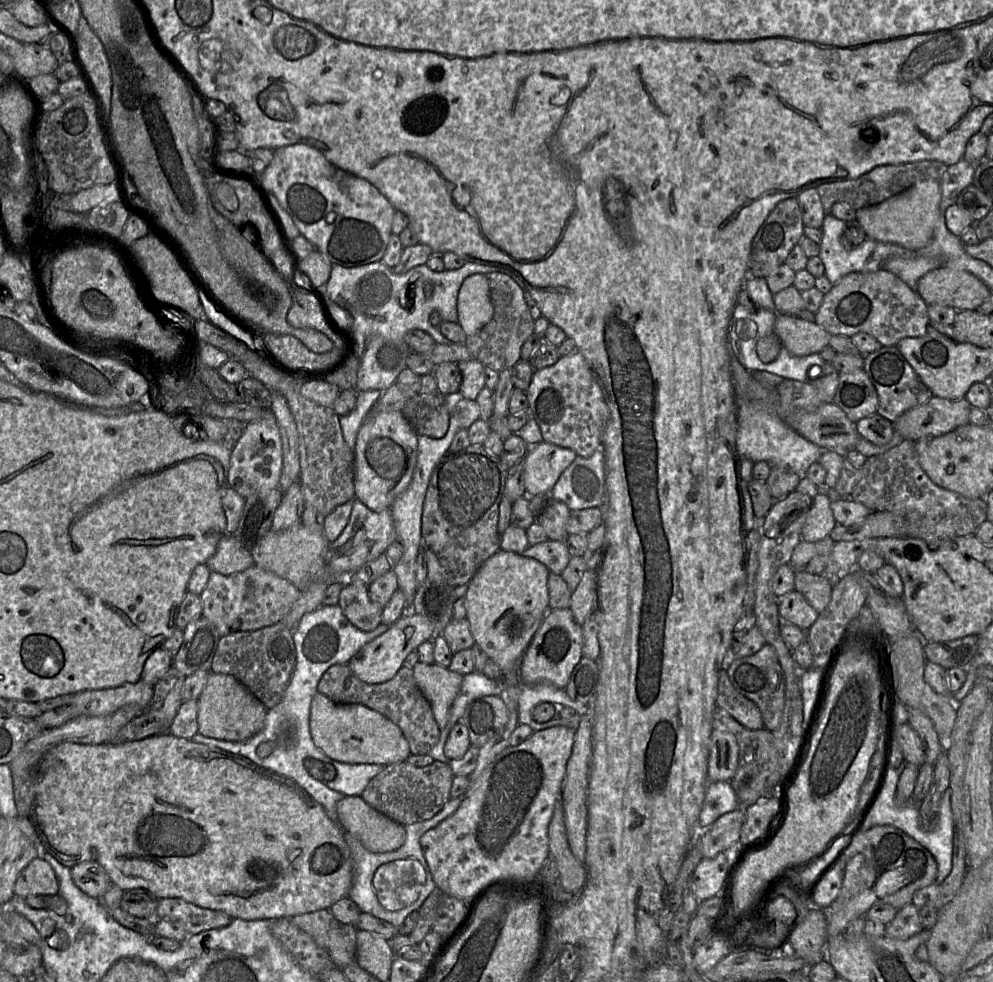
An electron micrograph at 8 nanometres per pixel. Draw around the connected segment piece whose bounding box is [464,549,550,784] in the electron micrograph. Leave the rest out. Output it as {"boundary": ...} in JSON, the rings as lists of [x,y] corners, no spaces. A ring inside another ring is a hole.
{"boundary":[[[499,549],[477,570],[468,583],[465,593],[466,618],[478,645],[500,667],[507,679],[507,686],[500,693],[508,720],[481,748],[475,769],[468,775],[469,784],[474,782],[486,766],[506,747],[511,733],[518,723],[518,697],[520,660],[549,610],[548,575],[550,571],[539,561],[520,553]]]}

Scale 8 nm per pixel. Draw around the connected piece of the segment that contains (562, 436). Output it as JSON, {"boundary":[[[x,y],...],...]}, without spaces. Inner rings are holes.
{"boundary":[[[575,350],[573,353],[568,354],[567,356],[560,357],[553,365],[536,370],[531,378],[529,387],[526,390],[526,395],[529,402],[529,419],[534,419],[538,424],[542,434],[542,441],[557,445],[559,447],[571,449],[577,454],[577,456],[585,458],[590,457],[597,449],[601,449],[602,435],[609,418],[609,412],[604,402],[600,386],[598,385],[584,357],[579,351]]]}

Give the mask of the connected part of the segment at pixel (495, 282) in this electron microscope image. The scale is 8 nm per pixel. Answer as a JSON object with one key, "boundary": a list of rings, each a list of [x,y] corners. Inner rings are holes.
{"boundary":[[[505,270],[486,274],[489,281],[490,298],[494,308],[492,319],[472,336],[467,336],[464,346],[473,359],[480,361],[485,368],[496,371],[511,369],[521,361],[523,343],[534,331],[535,320],[524,299],[524,291]]]}

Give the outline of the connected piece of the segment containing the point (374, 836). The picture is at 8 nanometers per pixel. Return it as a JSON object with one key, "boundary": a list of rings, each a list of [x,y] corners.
{"boundary":[[[345,795],[336,806],[337,822],[344,834],[351,834],[372,853],[391,852],[401,847],[406,839],[404,826],[368,805],[361,796]]]}

